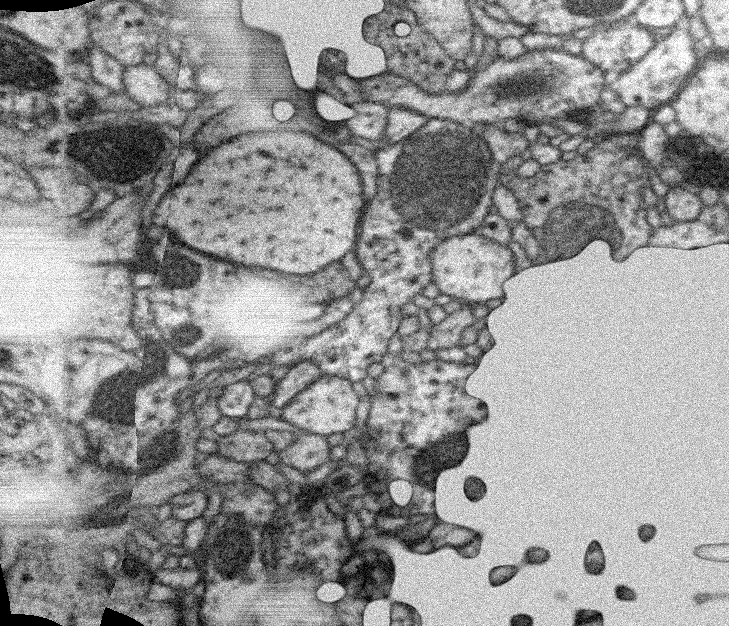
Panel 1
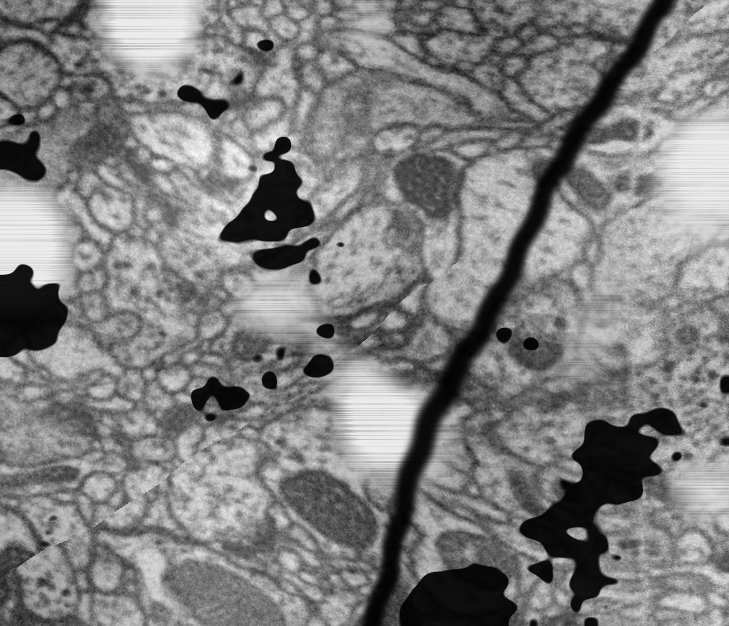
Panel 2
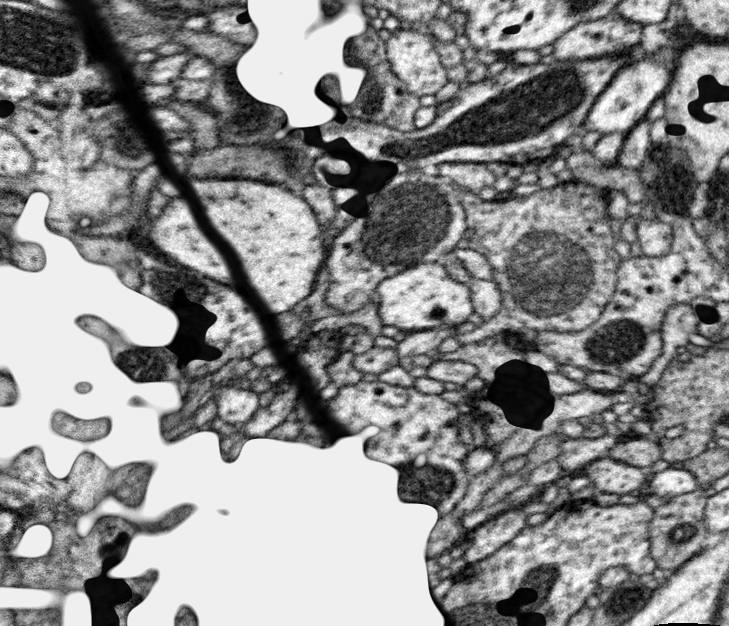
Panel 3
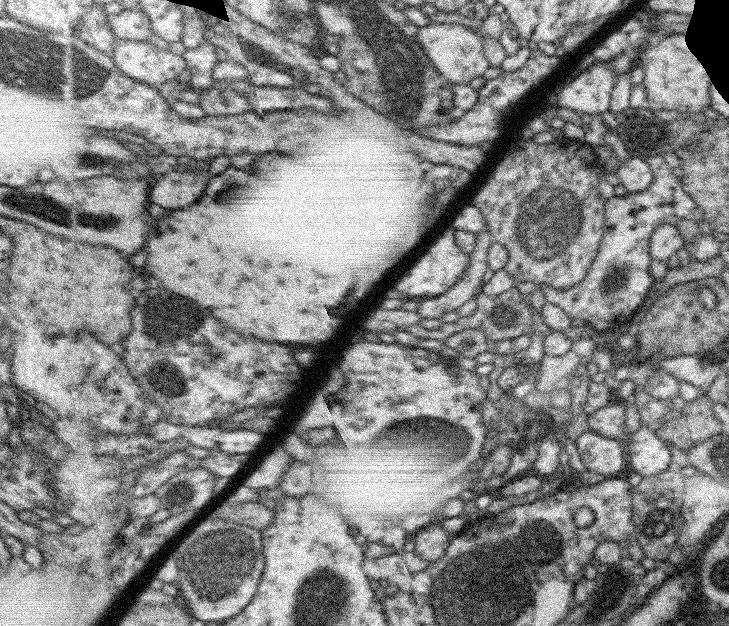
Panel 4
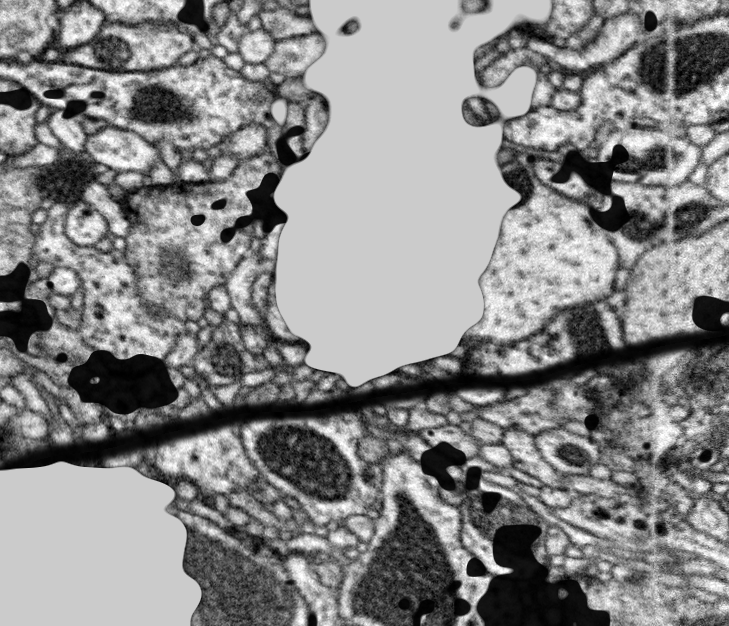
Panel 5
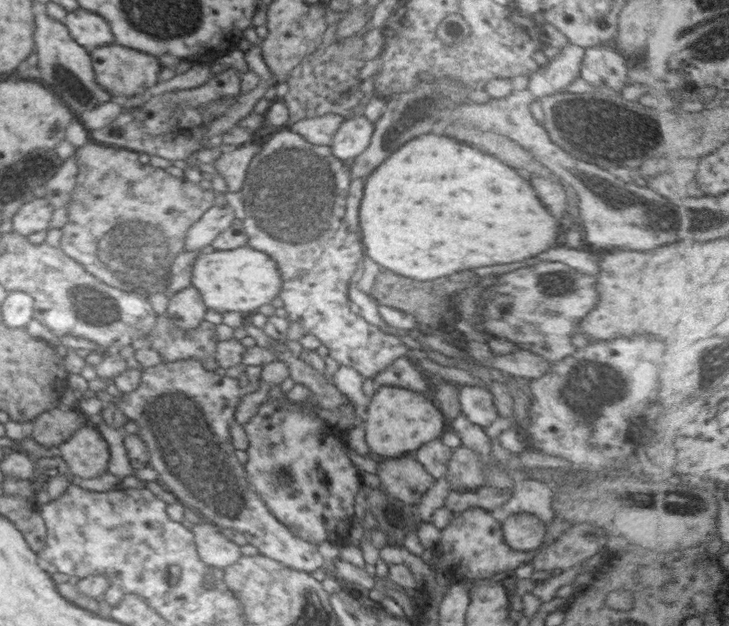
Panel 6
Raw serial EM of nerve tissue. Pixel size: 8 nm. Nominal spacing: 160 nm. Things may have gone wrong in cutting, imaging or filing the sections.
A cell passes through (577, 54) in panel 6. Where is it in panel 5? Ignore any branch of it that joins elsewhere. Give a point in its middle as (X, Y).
(617, 35)

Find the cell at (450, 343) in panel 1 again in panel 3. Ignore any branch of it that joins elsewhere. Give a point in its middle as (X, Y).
(419, 343)

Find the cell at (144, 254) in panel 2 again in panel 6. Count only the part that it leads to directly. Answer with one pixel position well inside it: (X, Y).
(70, 302)

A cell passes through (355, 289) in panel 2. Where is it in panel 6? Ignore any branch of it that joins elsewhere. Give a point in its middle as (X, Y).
(238, 280)

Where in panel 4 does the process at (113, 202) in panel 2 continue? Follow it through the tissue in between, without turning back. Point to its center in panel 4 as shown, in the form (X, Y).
(637, 175)

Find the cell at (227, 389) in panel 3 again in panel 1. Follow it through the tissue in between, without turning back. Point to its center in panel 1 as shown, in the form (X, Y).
(236, 400)

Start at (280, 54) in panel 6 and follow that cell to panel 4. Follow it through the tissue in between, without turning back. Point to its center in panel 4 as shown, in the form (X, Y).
(461, 54)

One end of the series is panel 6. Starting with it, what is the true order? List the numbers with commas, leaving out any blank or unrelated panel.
6, 1, 3, 4, 5, 2

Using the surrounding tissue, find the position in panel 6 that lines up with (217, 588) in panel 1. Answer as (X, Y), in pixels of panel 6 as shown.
(507, 624)

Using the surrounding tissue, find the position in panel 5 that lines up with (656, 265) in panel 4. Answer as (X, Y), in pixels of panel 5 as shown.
(71, 313)

